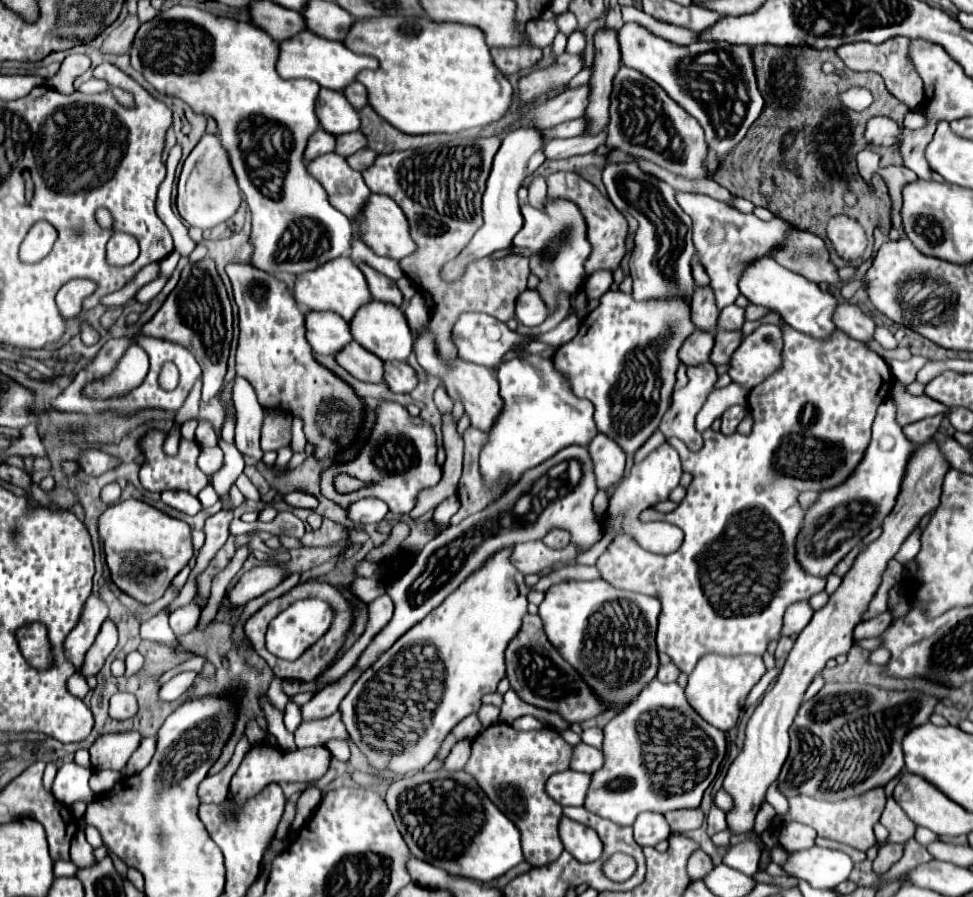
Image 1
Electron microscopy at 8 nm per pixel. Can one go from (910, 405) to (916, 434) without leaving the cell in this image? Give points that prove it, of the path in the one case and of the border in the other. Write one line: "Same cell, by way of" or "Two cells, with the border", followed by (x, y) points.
Two cells, with the border (903, 427), (919, 422), (920, 420), (931, 418), (936, 415), (945, 413), (947, 410)

